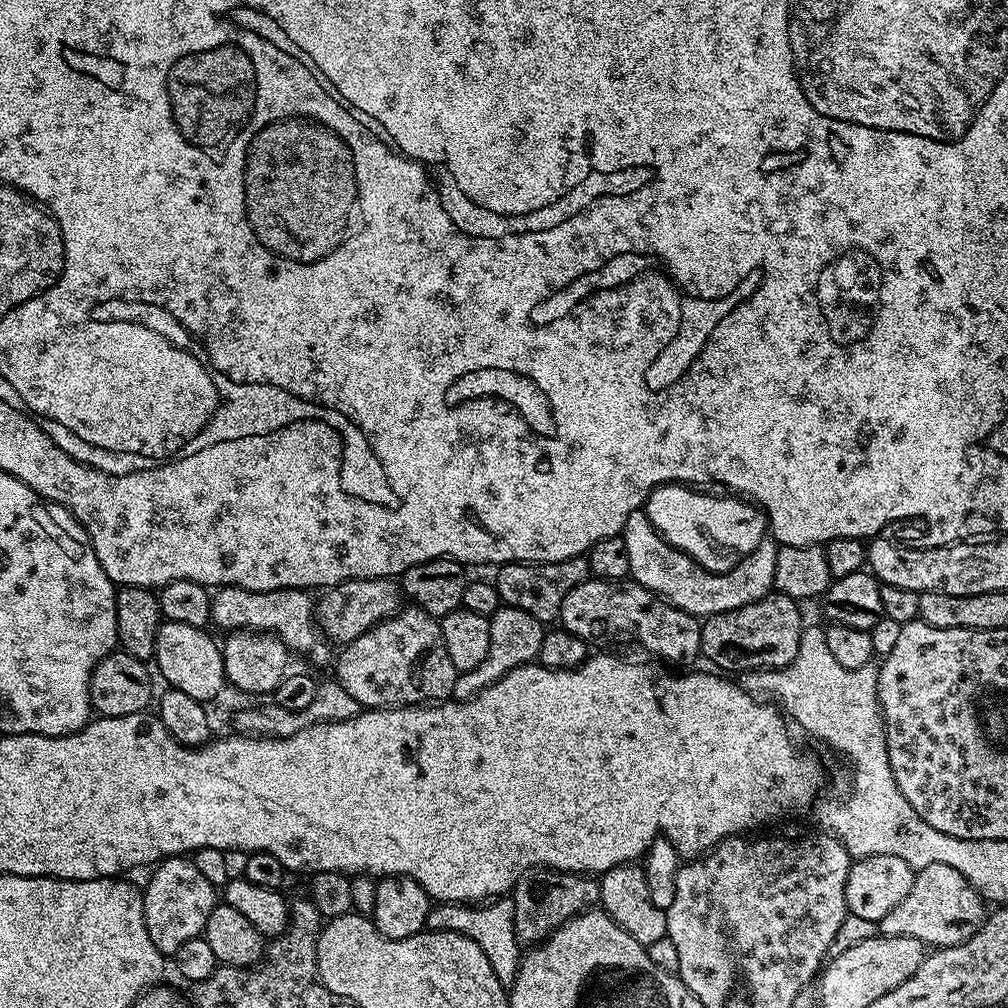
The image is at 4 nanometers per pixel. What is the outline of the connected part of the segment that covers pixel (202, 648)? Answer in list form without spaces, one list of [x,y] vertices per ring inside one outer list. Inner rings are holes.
[[[173,620],[161,623],[156,631],[156,655],[154,668],[165,680],[168,688],[182,690],[182,694],[190,694],[190,698],[201,702],[209,702],[226,688],[224,674],[224,653],[219,643],[212,641],[211,631],[194,626],[186,626]]]

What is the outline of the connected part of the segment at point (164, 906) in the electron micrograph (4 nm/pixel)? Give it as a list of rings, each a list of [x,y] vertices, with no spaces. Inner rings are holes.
[[[170,856],[155,865],[148,889],[143,889],[144,917],[150,940],[165,954],[175,954],[182,942],[201,935],[218,903],[218,889],[199,872],[195,859]]]

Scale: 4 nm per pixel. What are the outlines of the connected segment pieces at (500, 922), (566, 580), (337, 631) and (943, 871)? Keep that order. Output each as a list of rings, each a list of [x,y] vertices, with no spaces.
[[[500,898],[483,906],[440,902],[429,912],[427,927],[438,932],[457,932],[470,937],[474,942],[478,942],[482,954],[486,954],[500,984],[510,986],[516,981],[522,959],[522,945],[516,939],[514,906],[511,899]]]
[[[575,556],[553,564],[502,564],[495,571],[494,583],[501,601],[507,607],[526,610],[526,614],[538,618],[545,626],[551,625],[559,617],[562,602],[566,602],[566,594],[570,594],[574,586],[578,586],[590,576],[588,561],[584,556]]]
[[[392,578],[350,580],[347,584],[327,589],[323,596],[324,601],[321,599],[318,604],[318,623],[325,637],[336,646],[354,642],[354,638],[362,638],[362,634],[369,632],[376,624],[395,616],[402,604],[401,589]]]
[[[934,864],[915,873],[910,894],[878,921],[878,928],[885,936],[914,938],[925,946],[933,944],[936,950],[954,947],[970,939],[984,923],[984,908],[985,901],[966,877],[948,865]]]

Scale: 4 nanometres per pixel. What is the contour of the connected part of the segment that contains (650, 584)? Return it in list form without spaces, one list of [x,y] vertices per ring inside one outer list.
[[[644,510],[631,512],[624,523],[622,533],[626,542],[626,554],[630,554],[630,570],[628,576],[635,580],[644,588],[649,588],[656,595],[664,597],[669,604],[689,612],[697,618],[707,618],[714,614],[722,614],[730,610],[738,610],[747,604],[758,602],[762,597],[769,595],[774,588],[774,562],[776,561],[777,543],[771,538],[761,541],[752,553],[743,557],[740,562],[733,566],[728,572],[714,573],[708,572],[686,553],[668,544],[667,541],[652,527]]]

